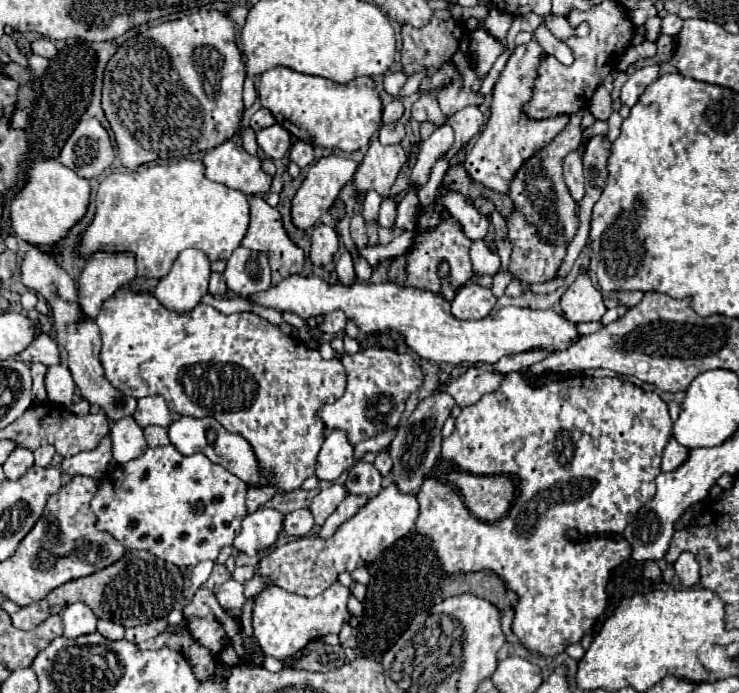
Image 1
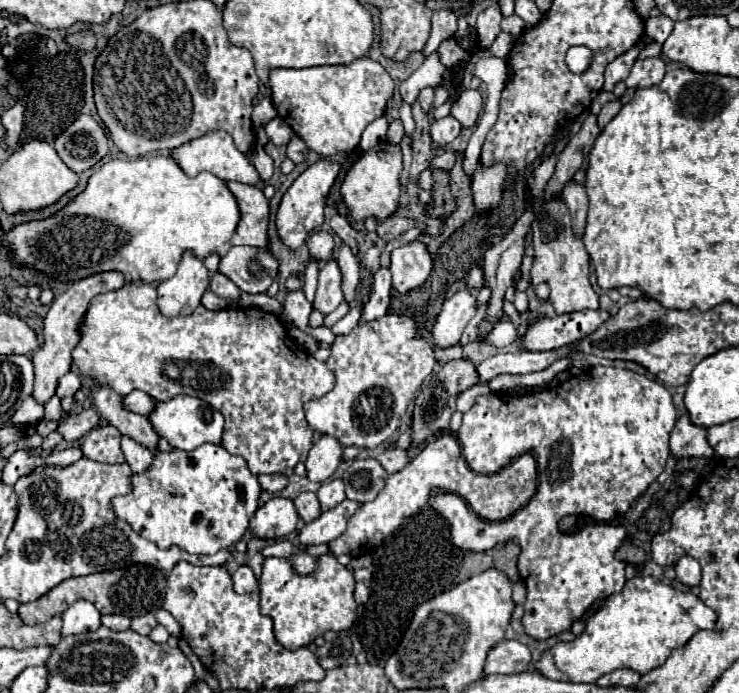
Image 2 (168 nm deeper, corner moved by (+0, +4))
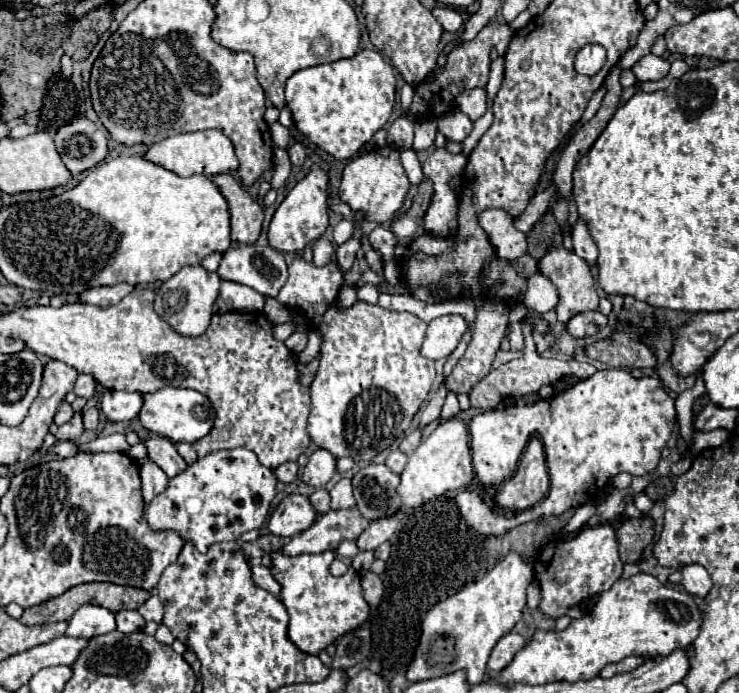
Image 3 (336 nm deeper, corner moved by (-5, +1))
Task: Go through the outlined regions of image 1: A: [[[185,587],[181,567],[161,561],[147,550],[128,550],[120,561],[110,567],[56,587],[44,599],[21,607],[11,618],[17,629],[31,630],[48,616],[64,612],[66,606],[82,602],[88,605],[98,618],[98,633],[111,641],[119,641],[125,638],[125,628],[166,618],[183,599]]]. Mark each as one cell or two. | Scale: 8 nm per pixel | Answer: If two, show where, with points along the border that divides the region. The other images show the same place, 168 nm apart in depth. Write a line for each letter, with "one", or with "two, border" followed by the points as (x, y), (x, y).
A: two, border (98, 618), (118, 622), (124, 628)

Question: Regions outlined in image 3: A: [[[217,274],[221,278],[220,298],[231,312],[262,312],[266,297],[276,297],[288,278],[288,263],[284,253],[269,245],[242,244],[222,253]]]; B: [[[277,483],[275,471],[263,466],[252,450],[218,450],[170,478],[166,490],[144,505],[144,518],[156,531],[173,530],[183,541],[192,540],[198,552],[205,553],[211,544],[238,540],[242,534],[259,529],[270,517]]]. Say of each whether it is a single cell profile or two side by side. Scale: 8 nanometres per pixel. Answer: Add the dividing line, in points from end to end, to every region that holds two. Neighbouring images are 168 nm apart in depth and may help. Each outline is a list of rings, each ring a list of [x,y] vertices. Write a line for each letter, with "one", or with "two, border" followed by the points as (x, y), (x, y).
A: two, border (222, 281), (229, 279), (248, 285), (265, 297)
B: one

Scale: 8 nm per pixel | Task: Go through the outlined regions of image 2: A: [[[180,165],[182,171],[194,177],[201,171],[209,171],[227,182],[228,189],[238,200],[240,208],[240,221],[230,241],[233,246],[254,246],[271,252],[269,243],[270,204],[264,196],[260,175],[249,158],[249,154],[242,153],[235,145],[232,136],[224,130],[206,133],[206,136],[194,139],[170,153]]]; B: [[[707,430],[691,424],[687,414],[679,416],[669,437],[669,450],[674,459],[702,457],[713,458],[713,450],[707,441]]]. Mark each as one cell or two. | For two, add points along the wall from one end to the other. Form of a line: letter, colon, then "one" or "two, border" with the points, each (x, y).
A: two, border (227, 182), (238, 181), (245, 184), (259, 185)
B: one

